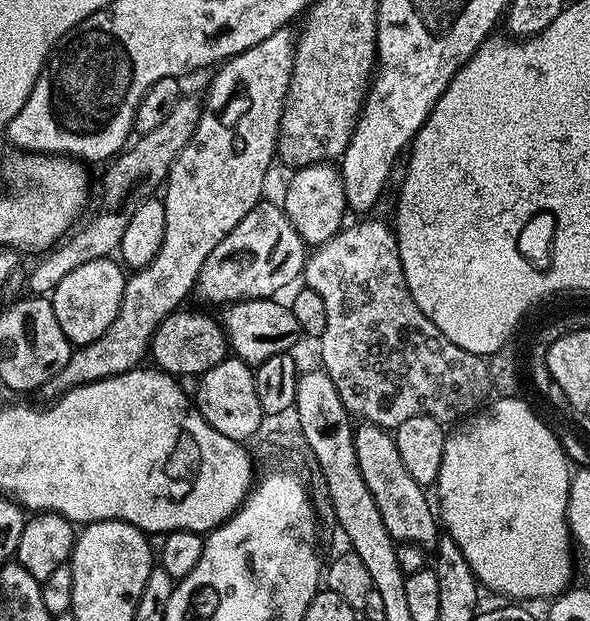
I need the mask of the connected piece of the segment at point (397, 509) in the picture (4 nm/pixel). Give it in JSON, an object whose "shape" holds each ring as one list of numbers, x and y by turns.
{"shape":[[361,423,355,429,354,450,358,458,358,466,362,470,362,478,374,494,374,502,378,502,378,514,382,514,382,523,386,526,386,534,401,544,417,544,425,550,436,547,436,541,442,535,434,504,428,501,425,485,414,482,406,466,402,463,402,454,398,454,395,435,389,429,380,428,376,424]]}

